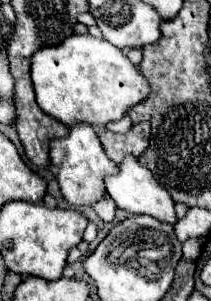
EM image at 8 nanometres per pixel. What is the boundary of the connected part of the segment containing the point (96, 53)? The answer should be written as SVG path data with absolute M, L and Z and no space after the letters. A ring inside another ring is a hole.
M74 34L54 48L38 50L32 60L32 84L40 108L50 112L56 120L64 120L66 126L78 120L86 120L90 124L102 126L110 120L118 120L126 116L128 108L140 104L142 100L146 100L146 96L150 96L150 84L142 76L140 68L134 66L128 60L128 56L122 50L118 50L114 44L110 44L104 38L94 38L90 34Z

